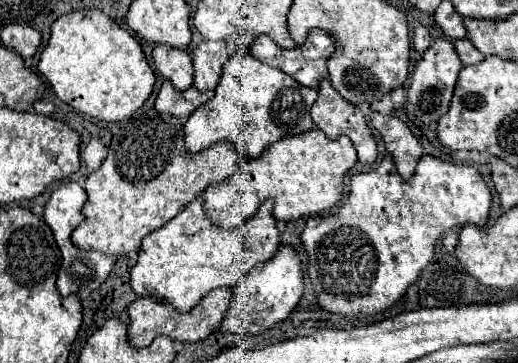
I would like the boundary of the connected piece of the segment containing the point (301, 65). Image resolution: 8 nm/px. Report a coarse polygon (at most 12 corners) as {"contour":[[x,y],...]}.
{"contour":[[312,30],[302,46],[280,50],[268,36],[250,54],[316,90],[328,78],[334,38]]}

